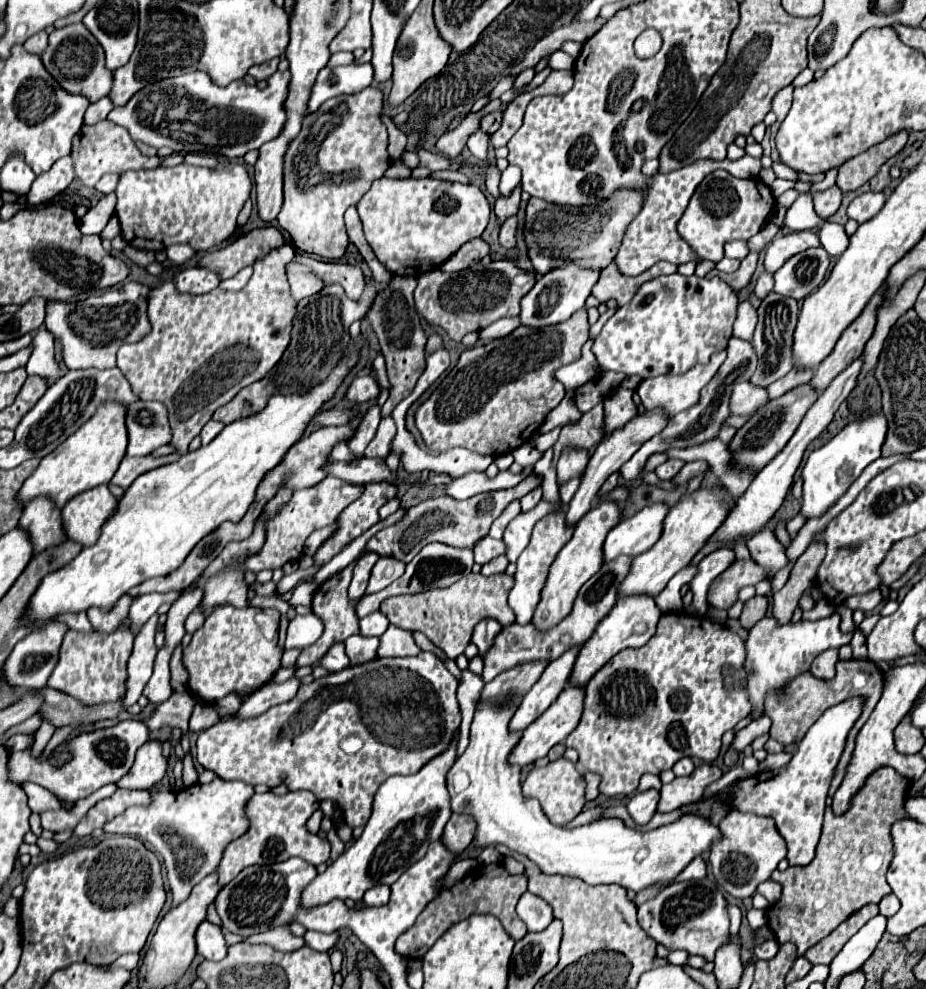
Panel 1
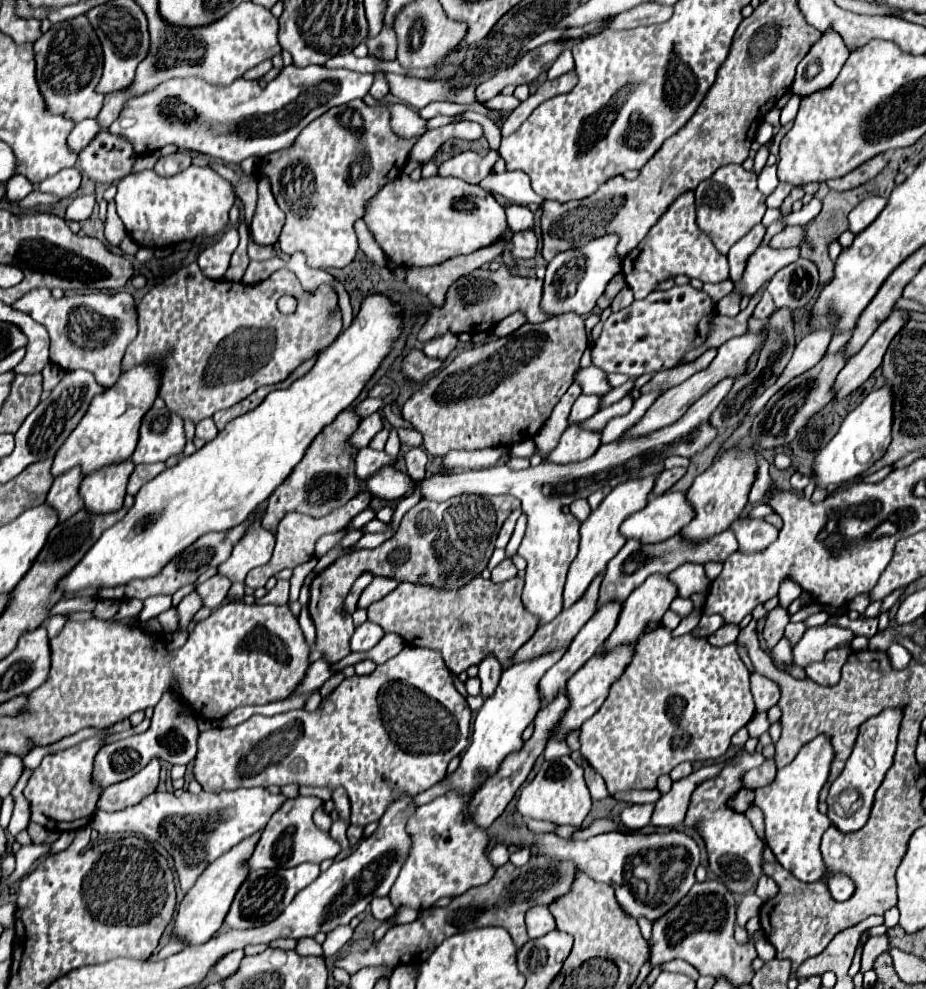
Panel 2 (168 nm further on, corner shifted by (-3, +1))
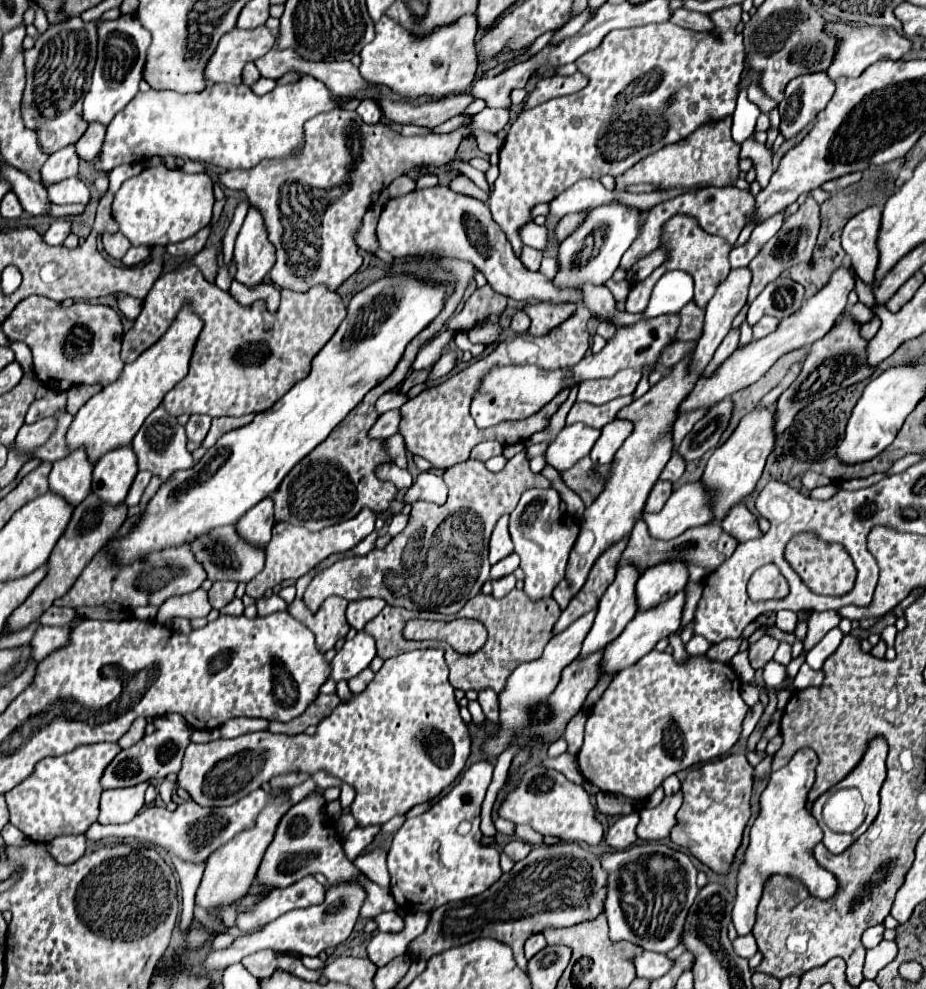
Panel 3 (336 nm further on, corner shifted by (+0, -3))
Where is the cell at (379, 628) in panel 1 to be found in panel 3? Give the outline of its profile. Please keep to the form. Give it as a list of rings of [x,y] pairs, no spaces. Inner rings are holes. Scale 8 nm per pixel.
[[[365,631],[357,633],[355,637],[347,639],[347,643],[333,657],[329,679],[341,681],[341,679],[355,677],[365,667],[369,667],[375,655],[377,655],[377,649],[375,649],[373,637],[369,637],[369,633]]]

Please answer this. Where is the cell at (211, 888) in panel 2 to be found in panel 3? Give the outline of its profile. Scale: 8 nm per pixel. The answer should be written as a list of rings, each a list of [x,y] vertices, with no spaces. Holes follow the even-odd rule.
[[[277,795],[277,797],[261,811],[261,815],[257,817],[257,823],[255,823],[253,829],[239,833],[239,835],[233,837],[229,843],[225,843],[221,849],[217,849],[217,853],[213,853],[213,857],[207,859],[201,885],[199,885],[197,893],[195,893],[195,905],[203,907],[203,909],[209,911],[209,913],[215,913],[215,911],[221,911],[221,909],[233,905],[233,903],[239,901],[241,897],[245,897],[245,893],[249,891],[249,887],[251,887],[251,883],[253,883],[253,879],[255,879],[257,867],[259,867],[259,863],[261,863],[261,857],[263,857],[265,849],[269,847],[269,843],[271,843],[271,839],[273,839],[275,827],[277,827],[277,823],[279,823],[279,819],[285,815],[287,809],[289,809],[289,803],[285,801],[285,797]]]

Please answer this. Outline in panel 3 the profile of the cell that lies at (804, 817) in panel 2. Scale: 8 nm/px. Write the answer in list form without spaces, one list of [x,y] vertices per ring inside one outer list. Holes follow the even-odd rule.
[[[799,749],[785,767],[771,773],[769,785],[761,793],[761,811],[751,827],[751,843],[745,851],[745,863],[741,865],[737,877],[733,925],[739,935],[747,935],[753,929],[763,883],[775,873],[801,881],[809,893],[819,899],[829,899],[837,891],[837,877],[817,865],[817,859],[813,857],[813,849],[821,843],[823,831],[807,809],[807,795],[815,783],[815,771],[809,767],[809,761],[817,763],[815,753],[811,749]]]

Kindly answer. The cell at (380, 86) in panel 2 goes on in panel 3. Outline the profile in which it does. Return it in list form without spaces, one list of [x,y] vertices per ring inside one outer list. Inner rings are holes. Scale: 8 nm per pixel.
[[[369,99],[369,101],[361,101],[361,105],[357,107],[357,113],[361,115],[361,119],[365,123],[377,123],[381,119],[381,107],[377,105],[377,101]]]

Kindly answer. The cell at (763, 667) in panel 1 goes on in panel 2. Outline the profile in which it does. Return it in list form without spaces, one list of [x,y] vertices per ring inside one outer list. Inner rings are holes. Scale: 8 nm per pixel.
[[[820,625],[814,629],[808,629],[800,643],[792,649],[794,661],[800,667],[806,667],[812,661],[822,661],[828,649],[834,649],[846,641],[852,641],[854,633],[850,629],[834,627],[834,625]]]

